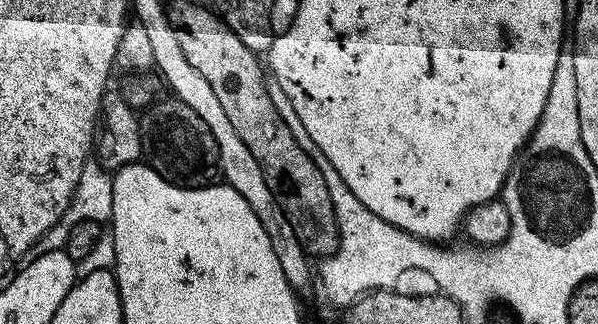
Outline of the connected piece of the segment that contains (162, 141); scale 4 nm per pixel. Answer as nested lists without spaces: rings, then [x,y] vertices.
[[[168,98],[150,103],[144,108],[145,116],[140,116],[144,162],[176,187],[214,186],[222,178],[221,154],[215,137],[211,137],[211,129],[207,129],[207,121],[182,99]]]

